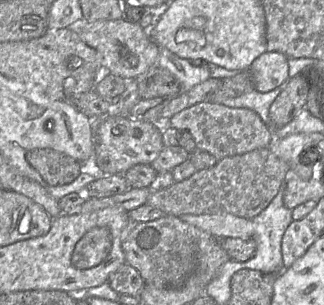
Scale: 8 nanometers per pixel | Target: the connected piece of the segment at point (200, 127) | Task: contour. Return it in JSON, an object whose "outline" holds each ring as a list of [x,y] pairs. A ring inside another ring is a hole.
{"outline":[[[210,102],[196,103],[181,110],[167,120],[166,126],[174,131],[188,131],[195,141],[196,149],[210,153],[217,160],[269,147],[273,142],[272,129],[256,112]]]}

